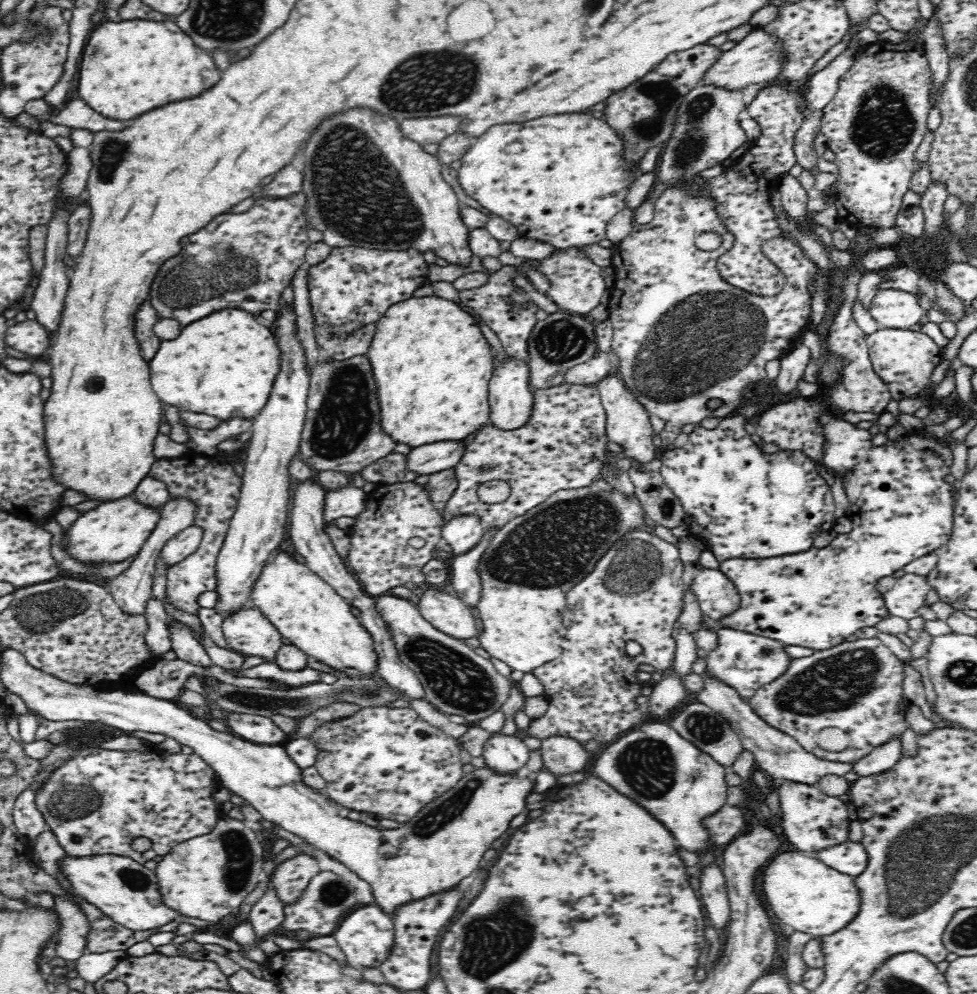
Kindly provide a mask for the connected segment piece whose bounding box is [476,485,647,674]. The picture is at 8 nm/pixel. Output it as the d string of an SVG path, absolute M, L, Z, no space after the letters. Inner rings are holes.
M590 485L580 488L573 488L564 491L556 491L552 496L549 496L544 502L537 504L534 508L530 508L529 511L526 511L524 514L513 516L506 524L502 525L500 530L497 530L495 536L490 542L490 546L486 548L482 560L480 560L480 566L478 570L480 571L480 578L482 583L481 597L476 604L479 612L478 621L483 625L482 635L479 640L481 642L481 651L489 657L499 658L503 660L512 671L519 670L523 673L533 673L536 668L542 666L546 663L549 663L552 659L560 656L563 648L560 647L560 635L559 632L556 632L560 624L560 616L558 616L558 610L562 610L566 606L566 592L582 582L592 570L594 566L598 564L600 560L614 544L618 543L620 540L623 540L628 534L645 531L646 525L646 511L642 507L642 503L638 500L636 495L624 495L622 491L618 490L612 486L611 489L606 490L604 488L595 488Z

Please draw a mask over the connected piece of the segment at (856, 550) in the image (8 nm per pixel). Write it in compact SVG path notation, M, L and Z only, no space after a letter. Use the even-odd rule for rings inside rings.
M823 415L821 422L825 426L825 434L827 437L827 445L824 446L824 456L822 464L834 471L836 475L841 475L845 478L844 488L849 499L848 515L853 524L853 530L849 534L838 534L838 537L831 543L830 546L821 550L810 548L806 552L798 552L798 554L786 554L786 556L774 556L766 559L730 559L725 560L720 564L720 570L734 583L738 588L740 595L740 605L736 612L732 612L730 616L726 616L720 622L726 628L738 629L742 632L764 636L772 640L777 640L782 644L788 646L802 646L802 648L810 648L814 651L823 651L842 642L850 634L854 634L858 628L864 626L875 626L875 624L882 620L889 614L888 609L883 599L883 593L877 589L877 582L881 578L892 576L897 570L903 569L906 564L910 564L913 560L924 556L925 554L935 552L937 548L945 546L950 541L953 532L953 512L954 507L952 503L952 484L944 481L944 476L950 474L950 466L953 464L953 452L944 441L925 440L917 432L916 434L909 434L904 440L899 443L888 443L883 446L872 447L872 436L867 430L857 428L854 424L846 422L843 418L828 417Z

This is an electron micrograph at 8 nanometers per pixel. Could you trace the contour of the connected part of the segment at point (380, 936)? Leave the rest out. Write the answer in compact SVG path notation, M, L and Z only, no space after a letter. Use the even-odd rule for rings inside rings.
M360 906L354 912L350 912L343 922L334 930L334 939L338 947L344 952L346 963L354 970L366 970L366 968L379 968L382 962L388 959L395 946L396 929L392 917L388 917L378 906Z

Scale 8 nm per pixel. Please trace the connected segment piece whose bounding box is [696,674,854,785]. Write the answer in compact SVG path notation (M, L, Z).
M703 674L705 678L705 689L696 695L698 702L704 703L716 712L728 719L732 729L738 733L742 741L743 748L752 752L755 758L755 768L765 770L769 779L776 781L792 781L795 783L813 785L817 783L823 776L827 774L836 774L844 776L846 772L854 768L854 763L845 763L833 760L822 760L802 748L794 737L788 736L784 732L780 732L766 724L753 708L745 702L733 688L718 682L715 679Z

